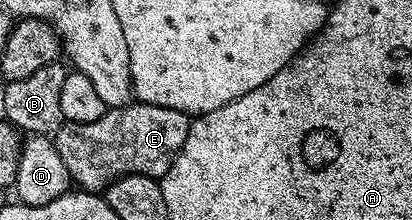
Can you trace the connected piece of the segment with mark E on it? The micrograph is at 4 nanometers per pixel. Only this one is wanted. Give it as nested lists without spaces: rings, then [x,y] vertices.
[[[129,102],[123,108],[109,108],[106,115],[98,118],[98,122],[65,123],[55,133],[54,143],[58,154],[62,154],[62,162],[66,162],[66,170],[70,170],[73,185],[79,186],[85,192],[100,194],[120,176],[142,174],[162,178],[166,170],[170,170],[174,158],[186,142],[189,123],[188,112],[179,112],[166,106]]]

